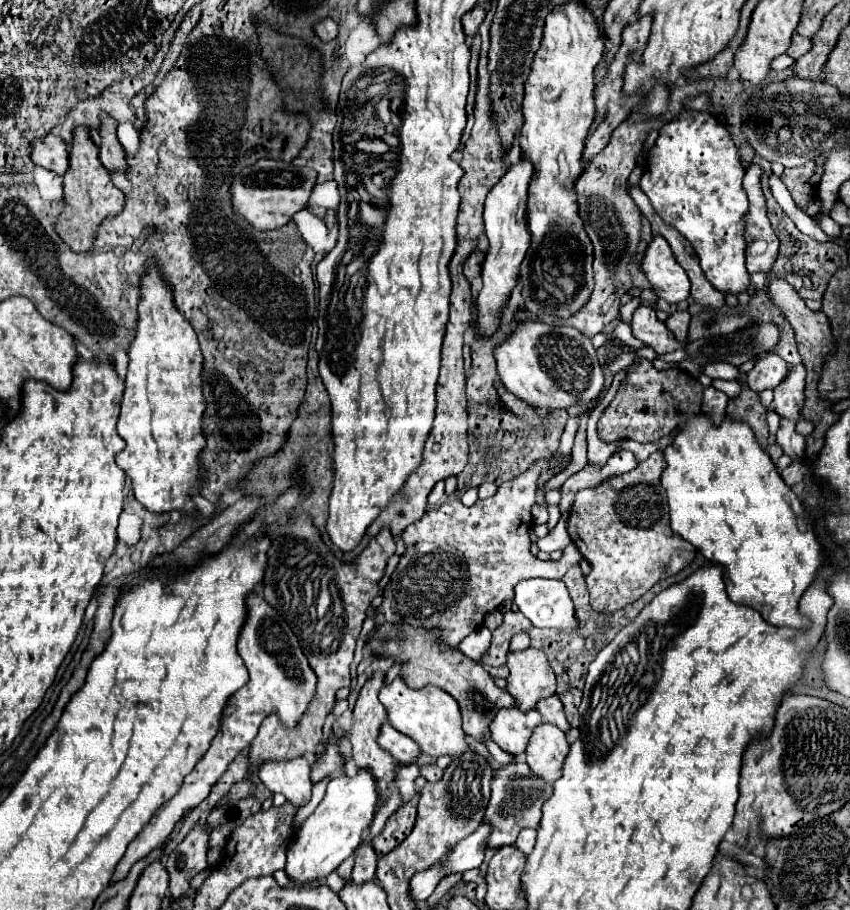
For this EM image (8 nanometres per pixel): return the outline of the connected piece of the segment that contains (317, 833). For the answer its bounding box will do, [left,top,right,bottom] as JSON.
[286,767,378,883]

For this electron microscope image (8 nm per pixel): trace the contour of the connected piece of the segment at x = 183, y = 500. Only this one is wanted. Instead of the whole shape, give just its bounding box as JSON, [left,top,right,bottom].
[116,263,206,513]

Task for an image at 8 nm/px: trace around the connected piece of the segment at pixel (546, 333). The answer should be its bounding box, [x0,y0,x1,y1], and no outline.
[494,321,604,409]

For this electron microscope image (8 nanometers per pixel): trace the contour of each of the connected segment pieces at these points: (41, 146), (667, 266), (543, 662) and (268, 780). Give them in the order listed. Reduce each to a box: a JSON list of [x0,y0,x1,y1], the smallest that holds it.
[[32,135,70,175],[642,235,690,303],[506,647,556,711],[258,759,312,807]]

